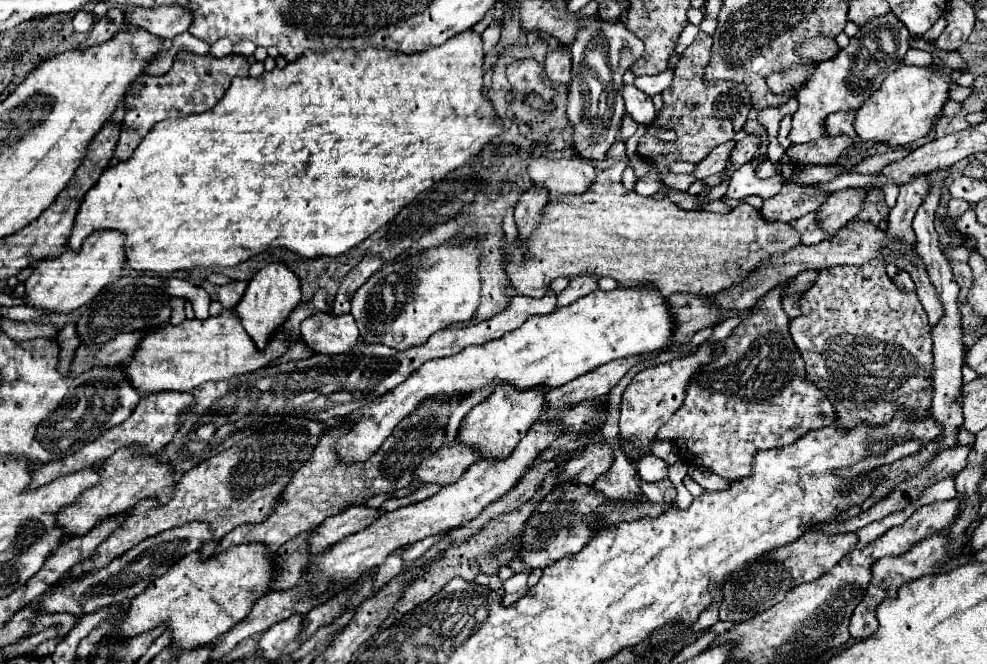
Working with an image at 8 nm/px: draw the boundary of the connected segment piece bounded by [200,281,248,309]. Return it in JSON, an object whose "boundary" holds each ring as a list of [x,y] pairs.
{"boundary":[[[210,281],[200,283],[200,287],[206,289],[206,293],[210,295],[212,301],[220,301],[222,307],[230,307],[230,309],[236,307],[238,301],[242,299],[242,295],[246,291],[246,285],[248,285],[246,281],[236,281],[236,283],[230,283],[230,285],[222,285],[222,287],[212,285]]]}

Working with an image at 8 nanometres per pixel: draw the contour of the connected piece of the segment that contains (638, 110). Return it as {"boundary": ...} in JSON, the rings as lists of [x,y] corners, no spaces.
{"boundary":[[[634,85],[624,87],[624,101],[626,101],[626,113],[644,127],[652,127],[658,119],[658,111],[646,93],[638,91]]]}

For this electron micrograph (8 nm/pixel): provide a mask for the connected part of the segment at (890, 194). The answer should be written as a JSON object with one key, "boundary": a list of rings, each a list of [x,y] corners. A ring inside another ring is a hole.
{"boundary":[[[886,183],[886,185],[882,187],[882,191],[885,196],[886,204],[889,208],[893,208],[897,203],[897,198],[899,195],[898,186],[894,185],[894,183]]]}

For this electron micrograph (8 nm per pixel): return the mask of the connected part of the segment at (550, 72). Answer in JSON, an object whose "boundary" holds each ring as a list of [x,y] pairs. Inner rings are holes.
{"boundary":[[[554,47],[548,49],[546,63],[544,63],[544,75],[558,85],[568,85],[570,83],[570,57],[568,49],[564,47]]]}

